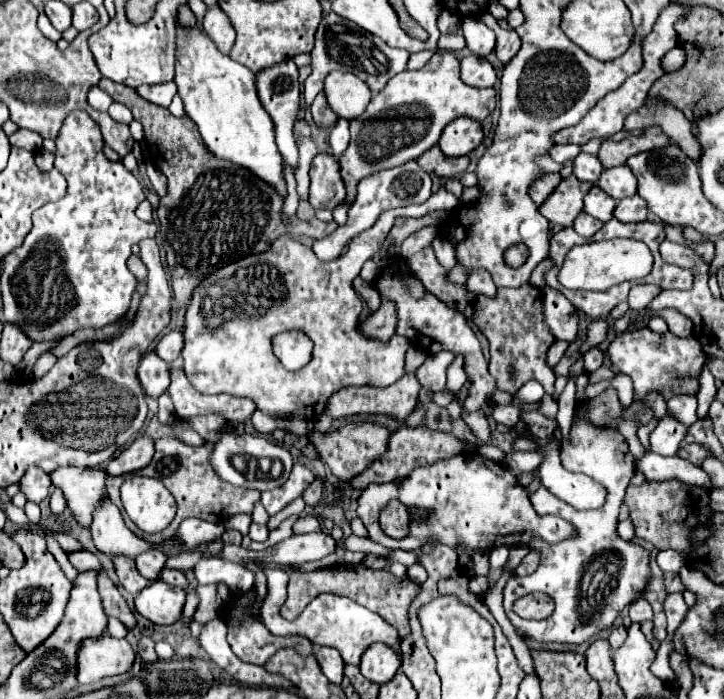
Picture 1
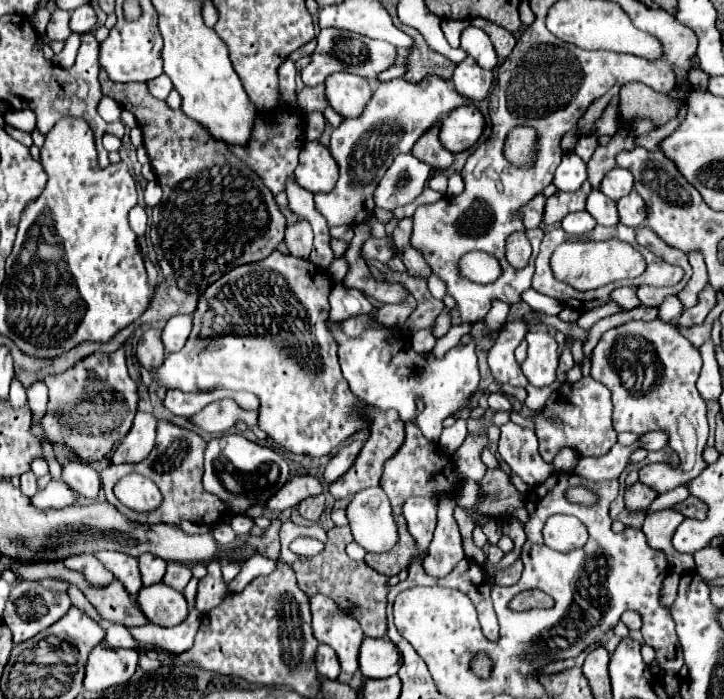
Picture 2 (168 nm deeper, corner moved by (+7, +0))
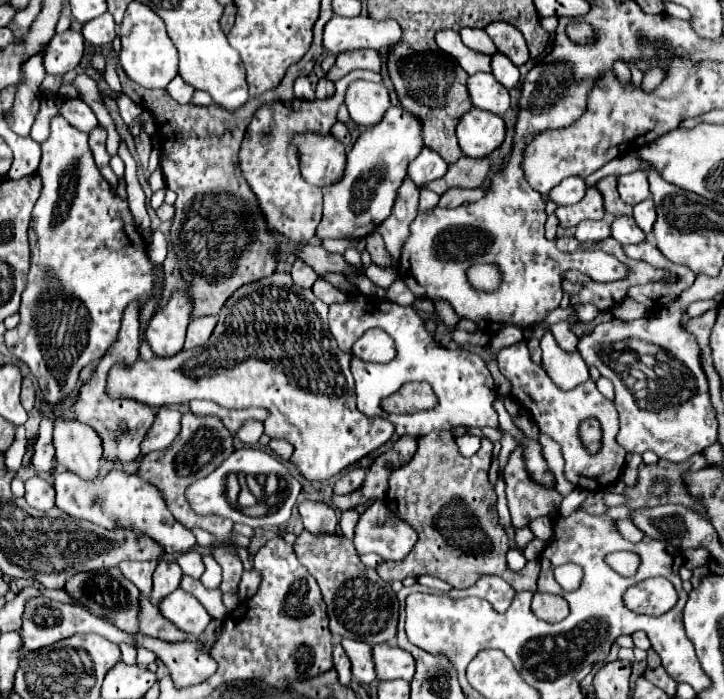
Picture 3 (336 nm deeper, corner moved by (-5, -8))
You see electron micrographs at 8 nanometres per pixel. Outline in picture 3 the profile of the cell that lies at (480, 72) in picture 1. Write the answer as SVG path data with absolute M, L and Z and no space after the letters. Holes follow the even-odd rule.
M480 72L480 74L470 76L468 92L470 92L472 104L480 110L488 110L498 116L504 116L504 112L510 108L508 90L492 74Z

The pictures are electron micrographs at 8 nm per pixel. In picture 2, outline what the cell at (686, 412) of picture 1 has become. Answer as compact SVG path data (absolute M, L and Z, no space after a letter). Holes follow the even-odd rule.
M658 430L654 434L650 432L650 434L642 436L640 442L642 442L642 448L646 448L646 450L660 450L660 448L668 446L668 432L664 432L664 430Z

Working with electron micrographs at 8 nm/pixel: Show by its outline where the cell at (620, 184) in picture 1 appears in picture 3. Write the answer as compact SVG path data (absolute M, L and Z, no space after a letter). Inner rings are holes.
M636 170L636 172L630 172L630 174L618 176L618 192L620 192L620 198L630 206L646 200L650 196L646 172Z

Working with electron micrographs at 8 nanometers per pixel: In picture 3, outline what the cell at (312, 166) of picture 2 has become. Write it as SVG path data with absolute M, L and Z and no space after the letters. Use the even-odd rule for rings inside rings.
M302 132L292 136L300 154L300 170L306 182L328 186L342 178L346 168L346 148L332 134Z

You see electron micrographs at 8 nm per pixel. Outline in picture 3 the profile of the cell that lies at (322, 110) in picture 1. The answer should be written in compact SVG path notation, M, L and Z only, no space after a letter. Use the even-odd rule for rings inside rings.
M320 78L316 84L316 98L328 98L334 94L334 82L328 82L326 78Z

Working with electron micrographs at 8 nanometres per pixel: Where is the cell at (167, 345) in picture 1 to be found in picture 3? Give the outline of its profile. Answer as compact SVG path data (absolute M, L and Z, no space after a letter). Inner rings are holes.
M204 316L204 318L192 318L190 326L188 326L188 334L186 334L186 344L184 348L196 348L202 346L204 342L208 342L212 330L216 326L216 316Z

